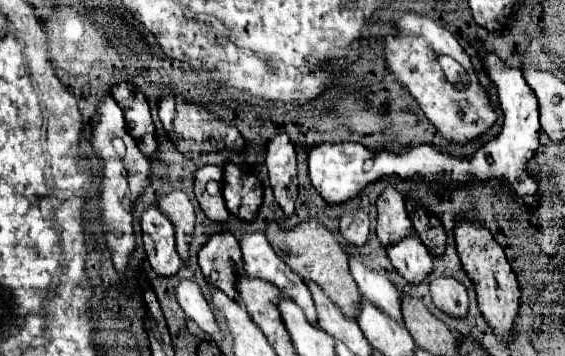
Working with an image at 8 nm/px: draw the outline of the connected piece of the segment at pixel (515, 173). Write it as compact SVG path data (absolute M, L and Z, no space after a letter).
M488 52L484 54L484 66L488 70L490 80L498 88L498 98L500 106L504 112L504 126L502 132L490 140L484 148L480 148L470 160L460 160L452 158L450 154L442 152L436 146L408 146L400 154L388 154L380 152L374 154L372 150L364 148L362 144L320 144L310 150L308 154L308 164L310 164L310 180L318 194L324 198L326 204L336 206L342 202L348 202L356 198L368 184L374 184L382 178L396 176L400 182L426 182L426 184L438 184L448 190L460 190L466 184L472 182L488 182L496 180L498 186L510 188L510 194L514 200L534 212L540 202L538 194L538 178L532 176L526 166L528 160L536 154L538 150L538 132L540 132L540 122L538 122L538 102L536 96L532 94L532 88L524 82L524 76L520 70L506 70L504 62Z

